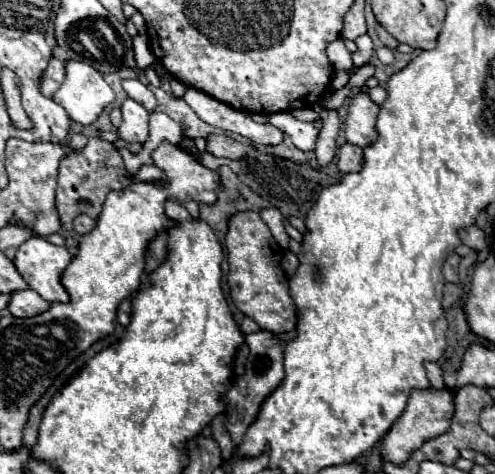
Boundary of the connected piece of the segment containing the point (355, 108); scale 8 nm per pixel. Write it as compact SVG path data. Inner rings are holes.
M360 92L354 96L348 118L344 122L344 134L350 144L356 146L368 146L376 140L376 114L380 112L380 106L376 106L366 92Z

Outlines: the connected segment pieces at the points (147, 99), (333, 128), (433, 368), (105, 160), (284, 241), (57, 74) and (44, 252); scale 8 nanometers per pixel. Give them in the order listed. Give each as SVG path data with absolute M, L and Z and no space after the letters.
M138 78L136 80L122 80L122 88L126 90L126 94L132 100L140 102L148 112L152 112L156 108L156 98L154 98L152 90L146 84L142 84Z
M328 110L326 116L324 116L324 128L322 128L320 136L318 136L316 150L314 150L320 166L326 166L334 158L334 154L336 154L338 124L340 124L340 118L336 116L336 110Z
M424 362L424 368L426 368L426 374L428 374L428 380L434 388L442 388L444 386L444 378L442 378L442 370L436 362Z
M90 138L88 146L82 152L68 154L64 162L60 162L58 170L58 190L56 190L56 206L60 210L62 224L74 220L76 214L88 214L90 218L98 218L110 190L124 190L132 182L130 174L124 168L124 162L118 150L100 138Z
M266 208L266 210L262 210L260 212L260 216L262 216L262 220L268 224L268 228L270 228L270 232L272 232L272 236L274 236L274 240L282 246L282 248L288 248L288 234L286 234L286 230L284 230L284 224L282 224L282 214L280 214L280 210L276 210L276 208Z
M52 58L48 68L44 70L44 74L38 80L38 88L46 98L52 98L62 82L64 82L64 62L58 58Z
M28 238L16 252L14 266L26 284L46 302L68 302L68 294L60 284L60 274L72 260L64 246L54 246L44 238Z

